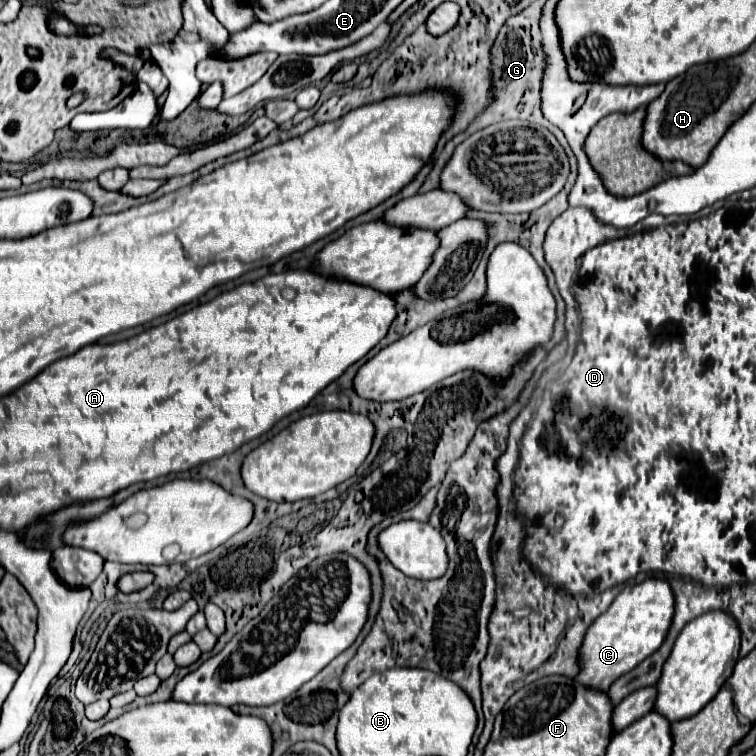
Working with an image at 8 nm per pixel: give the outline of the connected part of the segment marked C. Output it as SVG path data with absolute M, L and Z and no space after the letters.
M647 579L639 585L625 587L615 597L611 607L603 615L599 615L585 633L585 639L577 653L577 683L605 693L615 679L629 673L633 667L637 667L637 663L655 653L669 631L673 619L673 605L673 591L663 579Z

